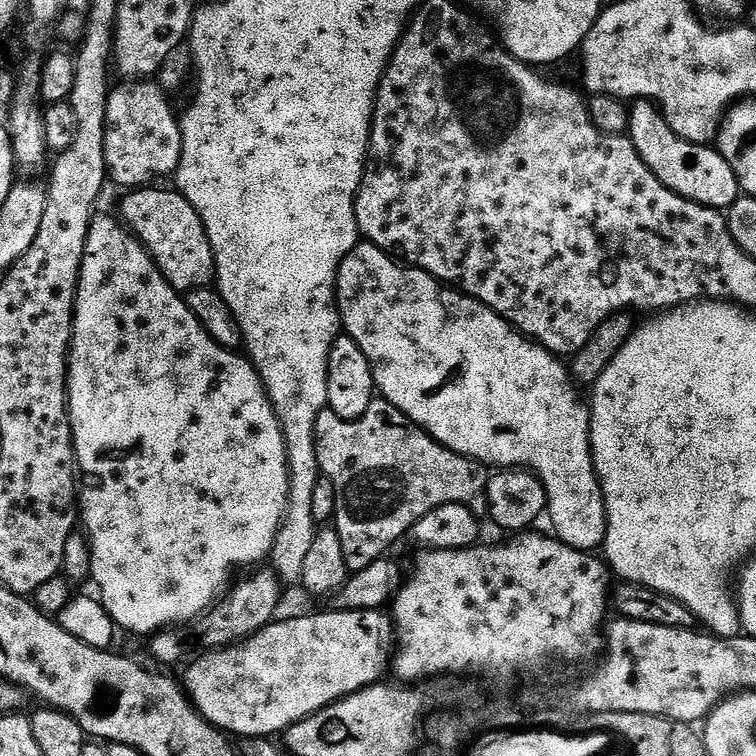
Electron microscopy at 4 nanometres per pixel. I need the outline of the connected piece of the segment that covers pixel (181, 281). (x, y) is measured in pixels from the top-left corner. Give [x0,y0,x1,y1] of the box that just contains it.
[119,186,216,294]

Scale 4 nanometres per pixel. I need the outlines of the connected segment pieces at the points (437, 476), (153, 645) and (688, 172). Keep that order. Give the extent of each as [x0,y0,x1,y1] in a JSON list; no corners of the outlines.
[[316,398,490,573],[147,570,282,665],[626,100,742,210]]

